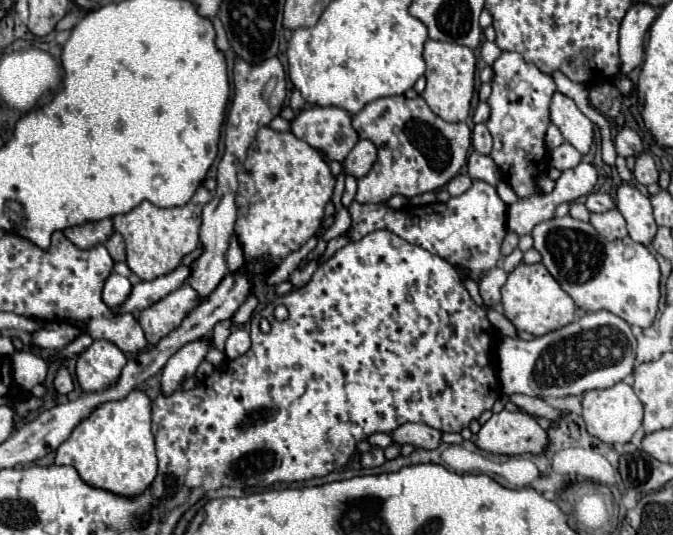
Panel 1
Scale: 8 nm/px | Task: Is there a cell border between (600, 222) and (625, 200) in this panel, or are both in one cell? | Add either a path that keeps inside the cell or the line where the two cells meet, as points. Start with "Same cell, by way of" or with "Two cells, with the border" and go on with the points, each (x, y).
Two cells, with the border (616, 209), (618, 209), (618, 212), (620, 212), (620, 214), (624, 216), (628, 235)

